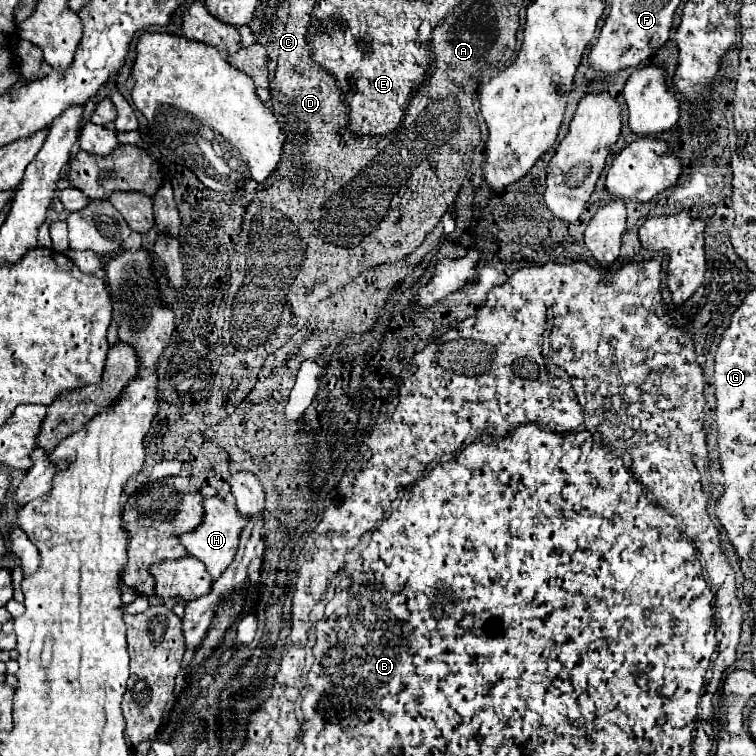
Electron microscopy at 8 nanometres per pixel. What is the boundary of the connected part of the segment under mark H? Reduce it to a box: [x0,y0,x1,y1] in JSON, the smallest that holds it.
[179,496,249,580]

